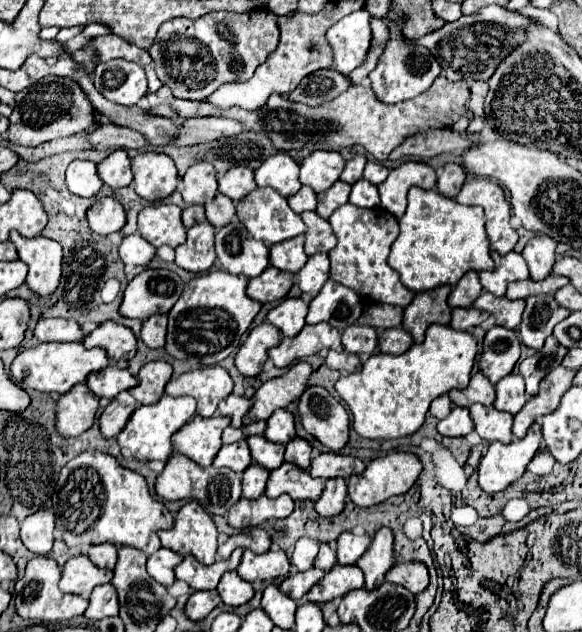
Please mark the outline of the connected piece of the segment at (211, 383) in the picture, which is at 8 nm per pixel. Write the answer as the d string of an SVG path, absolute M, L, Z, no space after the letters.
M212 366L204 370L186 372L178 378L172 378L166 386L166 394L170 396L192 396L198 402L198 416L210 418L218 402L232 394L232 378L222 366Z

